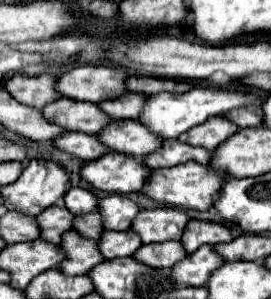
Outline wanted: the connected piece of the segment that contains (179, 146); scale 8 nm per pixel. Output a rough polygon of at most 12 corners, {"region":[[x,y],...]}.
{"region":[[166,139],[146,155],[150,169],[174,167],[186,161],[208,163],[212,151]]}

